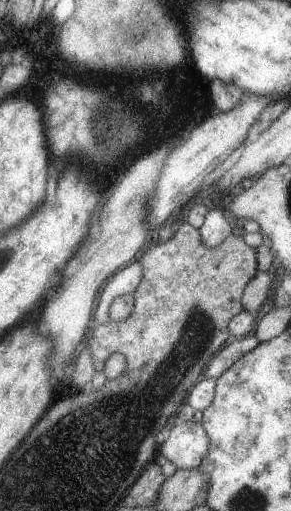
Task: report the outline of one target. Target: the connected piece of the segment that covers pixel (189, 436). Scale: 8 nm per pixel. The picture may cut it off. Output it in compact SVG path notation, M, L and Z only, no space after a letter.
M201 423L176 425L163 437L161 455L177 470L198 468L208 454L209 438Z

